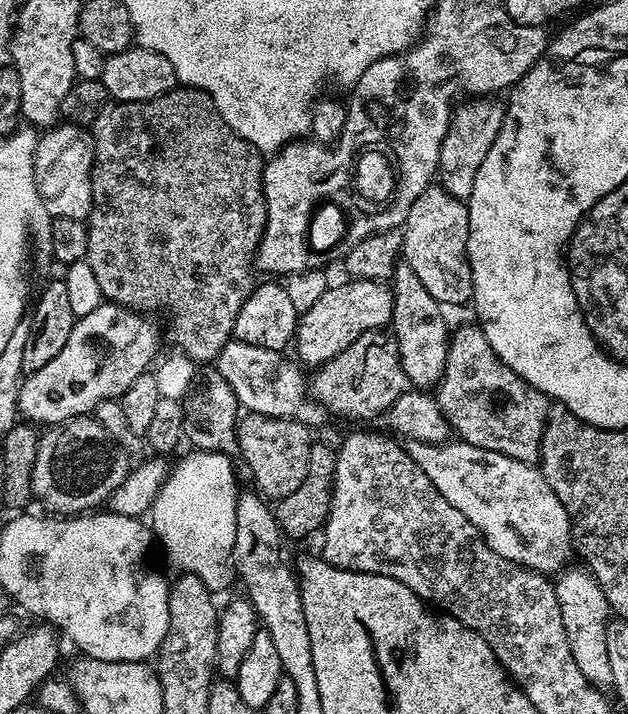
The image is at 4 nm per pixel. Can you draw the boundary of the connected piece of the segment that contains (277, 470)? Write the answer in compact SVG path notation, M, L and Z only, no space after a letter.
M251 413L239 421L236 440L240 444L239 459L244 459L246 467L252 471L252 480L261 496L275 502L294 494L302 478L306 478L306 462L310 460L310 450L314 437L310 428L295 419L266 417Z

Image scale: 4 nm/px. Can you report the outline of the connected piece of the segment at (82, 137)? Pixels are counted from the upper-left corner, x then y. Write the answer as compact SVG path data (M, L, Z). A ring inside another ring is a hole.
M60 122L37 139L34 150L36 193L40 196L40 208L48 211L49 217L87 221L92 212L93 162L92 134L87 127Z

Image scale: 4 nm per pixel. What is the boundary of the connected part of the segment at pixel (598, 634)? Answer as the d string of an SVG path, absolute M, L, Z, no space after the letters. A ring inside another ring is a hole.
M565 567L554 580L558 606L562 614L562 626L566 630L570 654L578 670L582 670L582 674L591 684L608 686L612 683L612 675L610 674L610 654L606 650L606 626L610 619L606 594L602 594L602 586L598 586L598 582L592 577L587 567L572 567Z

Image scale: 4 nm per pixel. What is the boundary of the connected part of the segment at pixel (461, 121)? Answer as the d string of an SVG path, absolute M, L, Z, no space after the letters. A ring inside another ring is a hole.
M468 98L452 109L452 121L448 124L446 138L442 138L438 184L459 200L467 202L470 198L474 190L474 178L478 178L478 166L486 162L486 154L490 154L490 146L494 146L494 138L498 138L505 105L496 100L499 99Z

